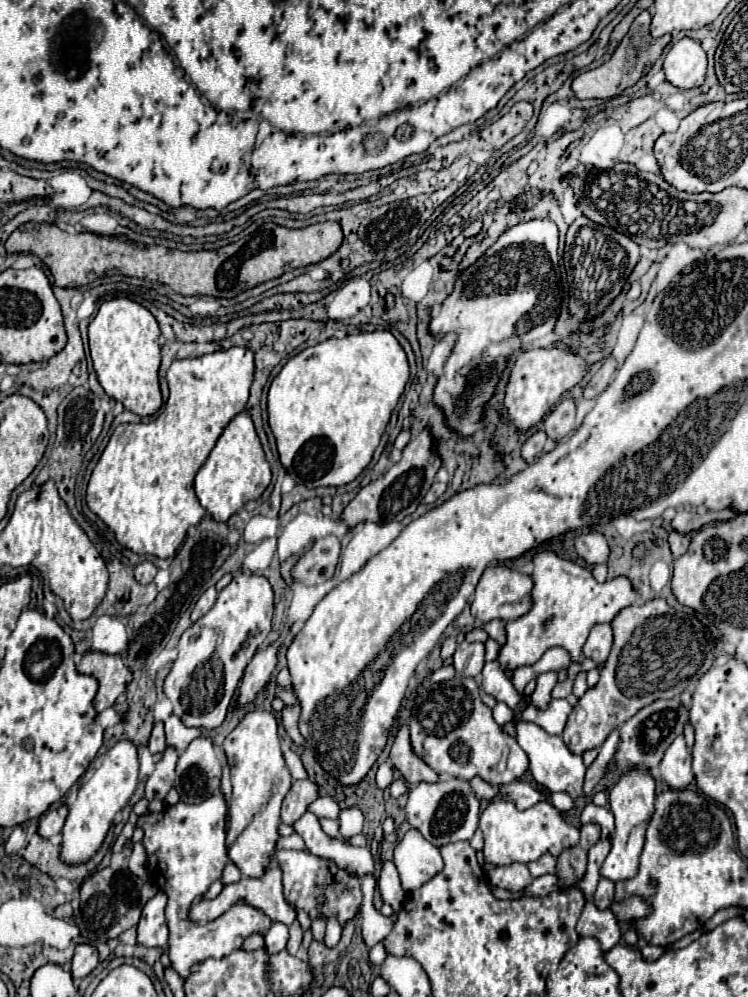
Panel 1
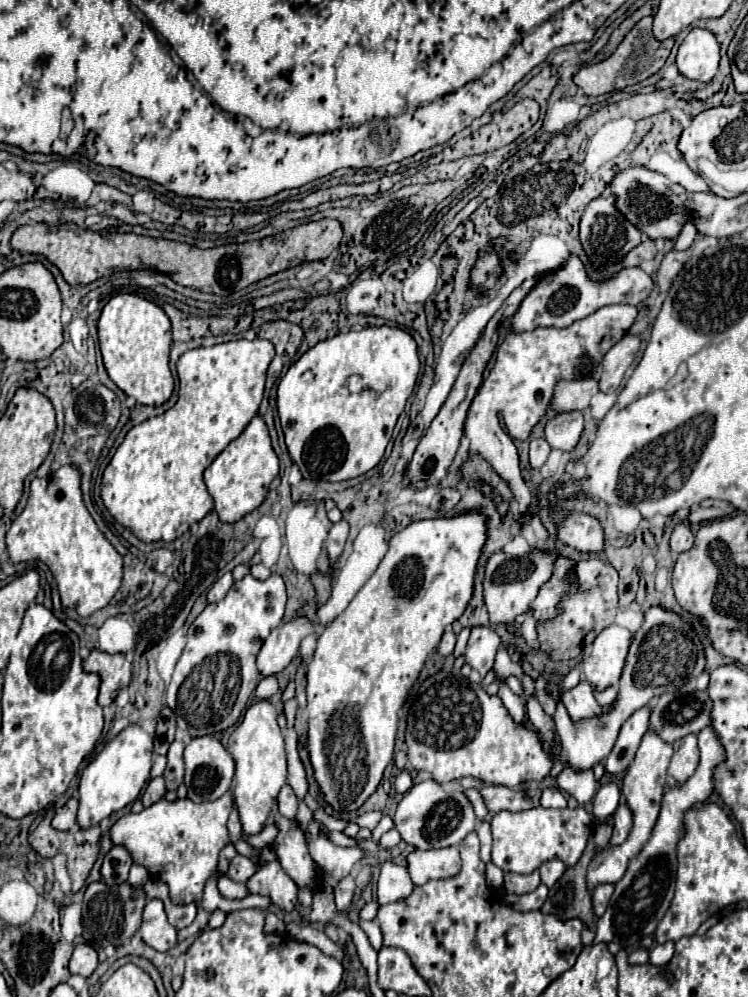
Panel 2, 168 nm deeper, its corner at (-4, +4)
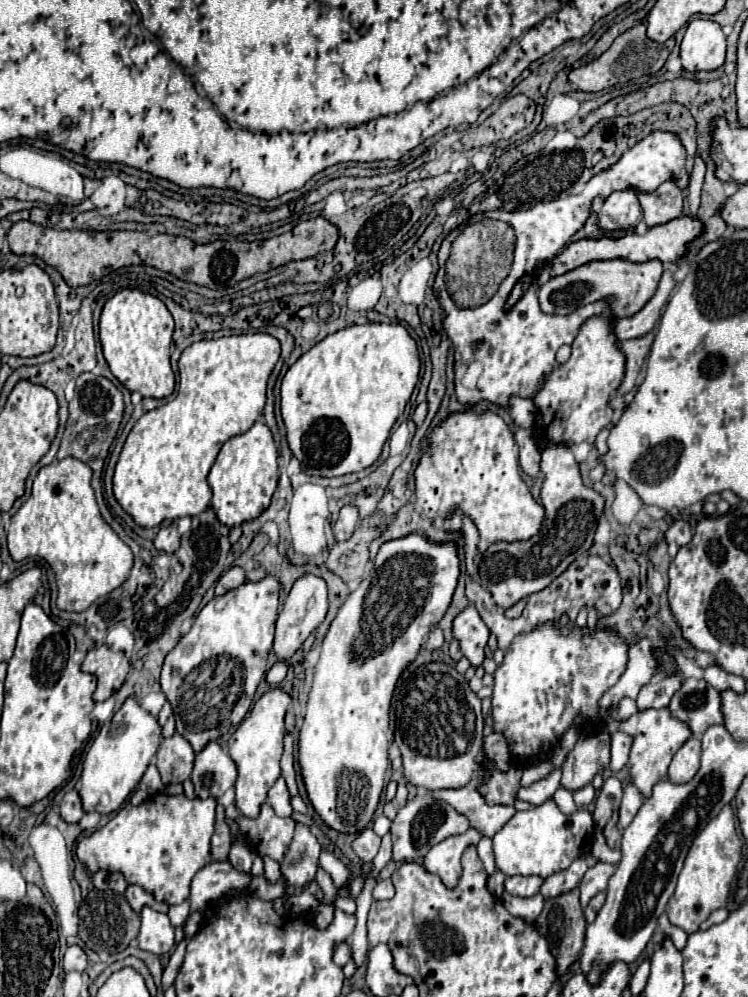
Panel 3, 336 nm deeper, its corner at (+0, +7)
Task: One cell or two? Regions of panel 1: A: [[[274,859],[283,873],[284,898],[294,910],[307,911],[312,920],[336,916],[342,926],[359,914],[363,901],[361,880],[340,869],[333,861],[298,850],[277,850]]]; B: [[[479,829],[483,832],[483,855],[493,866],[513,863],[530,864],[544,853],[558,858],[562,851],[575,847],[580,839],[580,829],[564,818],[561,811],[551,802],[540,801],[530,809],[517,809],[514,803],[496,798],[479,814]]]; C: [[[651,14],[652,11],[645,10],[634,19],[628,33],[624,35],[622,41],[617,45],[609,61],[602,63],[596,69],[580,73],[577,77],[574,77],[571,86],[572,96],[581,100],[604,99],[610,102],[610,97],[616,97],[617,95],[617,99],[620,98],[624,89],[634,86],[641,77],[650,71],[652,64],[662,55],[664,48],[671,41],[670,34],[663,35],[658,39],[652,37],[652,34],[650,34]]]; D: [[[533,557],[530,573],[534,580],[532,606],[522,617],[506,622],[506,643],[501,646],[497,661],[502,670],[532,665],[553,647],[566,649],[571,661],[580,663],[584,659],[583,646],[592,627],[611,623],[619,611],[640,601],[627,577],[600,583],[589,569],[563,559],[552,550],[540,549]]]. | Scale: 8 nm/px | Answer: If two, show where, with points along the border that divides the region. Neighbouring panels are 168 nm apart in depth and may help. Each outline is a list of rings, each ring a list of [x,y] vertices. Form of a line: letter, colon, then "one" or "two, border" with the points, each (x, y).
A: one
B: one
C: one
D: one

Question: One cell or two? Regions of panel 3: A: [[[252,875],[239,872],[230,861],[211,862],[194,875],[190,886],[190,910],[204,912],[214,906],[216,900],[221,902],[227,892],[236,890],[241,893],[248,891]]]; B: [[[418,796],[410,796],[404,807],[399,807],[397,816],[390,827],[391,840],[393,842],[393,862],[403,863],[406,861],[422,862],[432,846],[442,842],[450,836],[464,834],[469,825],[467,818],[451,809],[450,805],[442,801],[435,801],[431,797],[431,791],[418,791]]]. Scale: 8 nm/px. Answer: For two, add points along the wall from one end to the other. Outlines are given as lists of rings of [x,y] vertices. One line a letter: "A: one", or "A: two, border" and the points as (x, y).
A: one
B: one

